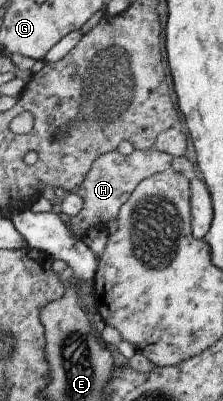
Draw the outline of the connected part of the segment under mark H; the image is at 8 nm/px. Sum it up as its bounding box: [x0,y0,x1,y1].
[66,148,172,238]

